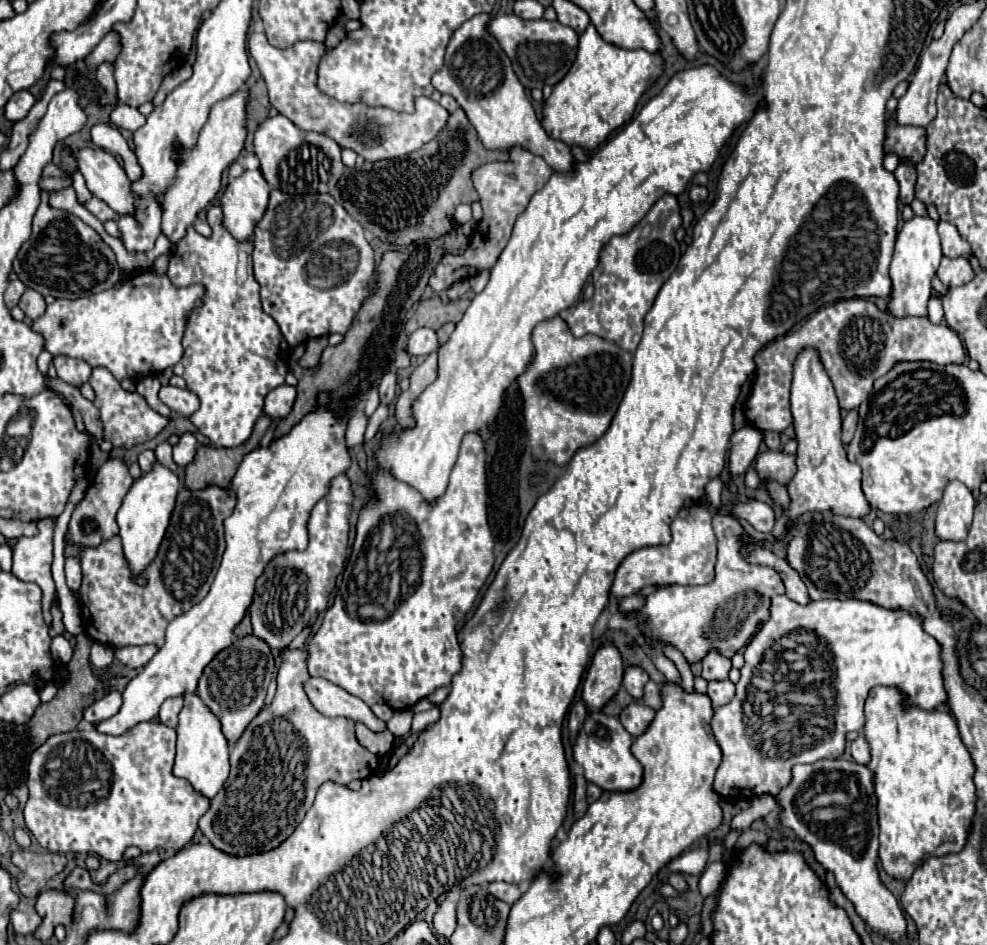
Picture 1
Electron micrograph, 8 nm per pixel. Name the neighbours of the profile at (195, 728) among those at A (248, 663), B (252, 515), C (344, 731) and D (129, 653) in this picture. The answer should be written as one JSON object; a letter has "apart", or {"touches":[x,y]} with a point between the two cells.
{"A":{"touches":[216,716]},"B":{"touches":[188,691]},"C":{"touches":[228,775]},"D":"apart"}

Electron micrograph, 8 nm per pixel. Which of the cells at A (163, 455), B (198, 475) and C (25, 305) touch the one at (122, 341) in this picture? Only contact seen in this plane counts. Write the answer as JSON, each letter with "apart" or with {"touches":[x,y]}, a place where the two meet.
{"A":"apart","B":"apart","C":{"touches":[40,315]}}

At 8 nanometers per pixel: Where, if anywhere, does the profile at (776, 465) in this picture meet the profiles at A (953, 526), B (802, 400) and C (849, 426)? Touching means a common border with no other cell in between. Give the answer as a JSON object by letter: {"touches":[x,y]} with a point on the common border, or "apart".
{"A":"apart","B":{"touches":[796,469]},"C":"apart"}

